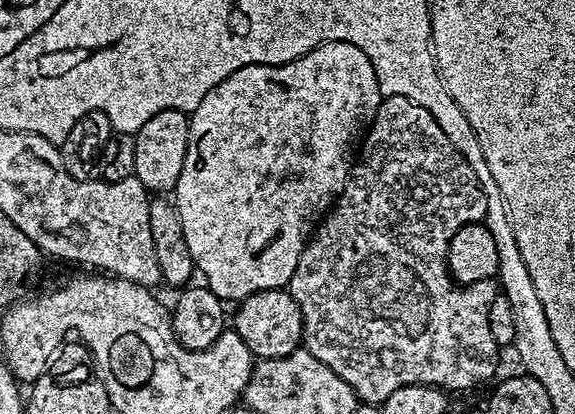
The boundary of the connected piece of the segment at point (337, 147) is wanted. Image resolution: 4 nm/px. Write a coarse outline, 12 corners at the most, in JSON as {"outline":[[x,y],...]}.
{"outline":[[361,48],[241,68],[173,191],[217,297],[290,283],[383,99]]}

